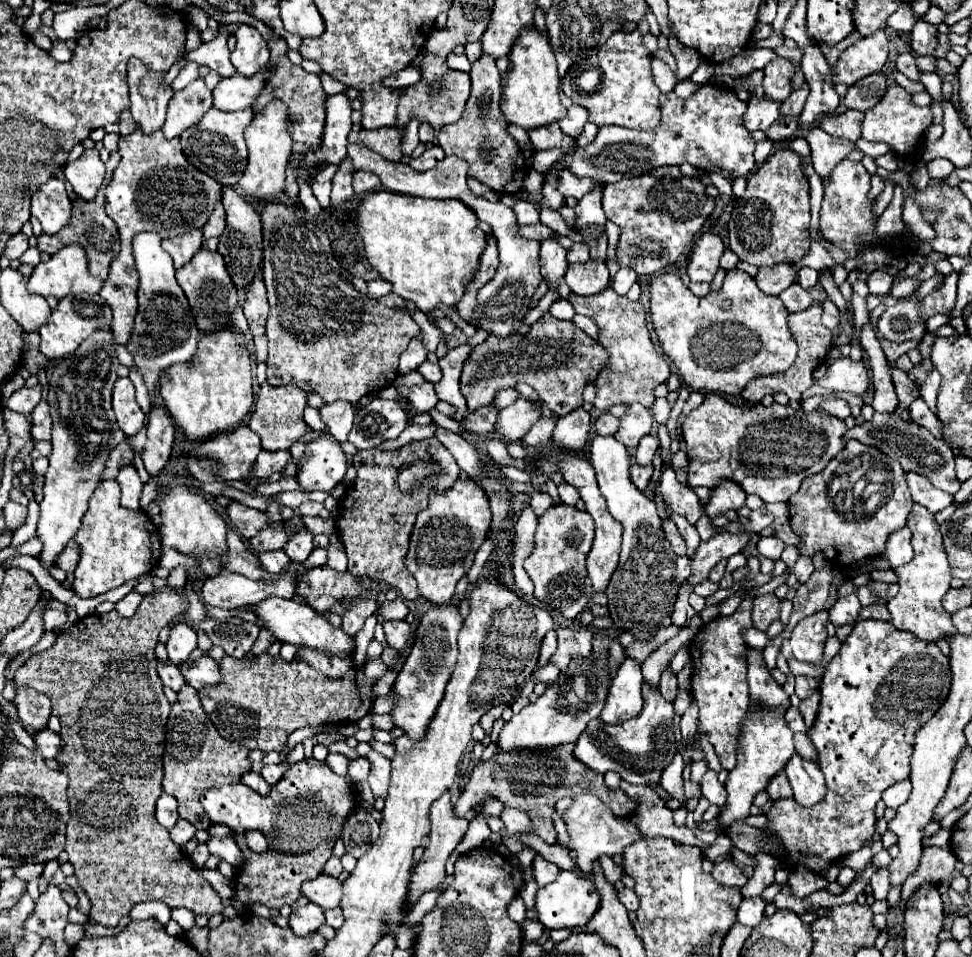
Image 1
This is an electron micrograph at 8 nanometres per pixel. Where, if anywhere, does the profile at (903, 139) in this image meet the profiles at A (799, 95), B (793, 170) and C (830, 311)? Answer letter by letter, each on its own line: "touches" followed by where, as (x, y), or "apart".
A: apart
B: apart
C: apart

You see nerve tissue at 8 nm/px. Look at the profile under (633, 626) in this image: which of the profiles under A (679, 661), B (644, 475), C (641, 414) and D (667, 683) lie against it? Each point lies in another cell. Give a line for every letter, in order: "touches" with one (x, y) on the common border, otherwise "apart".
A: apart
B: touches (632, 481)
C: touches (622, 444)
D: apart

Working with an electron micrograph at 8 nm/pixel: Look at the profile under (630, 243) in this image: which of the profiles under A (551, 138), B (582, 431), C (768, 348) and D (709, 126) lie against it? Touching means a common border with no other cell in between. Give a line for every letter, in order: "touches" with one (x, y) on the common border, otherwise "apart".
A: apart
B: apart
C: touches (659, 273)
D: touches (641, 174)

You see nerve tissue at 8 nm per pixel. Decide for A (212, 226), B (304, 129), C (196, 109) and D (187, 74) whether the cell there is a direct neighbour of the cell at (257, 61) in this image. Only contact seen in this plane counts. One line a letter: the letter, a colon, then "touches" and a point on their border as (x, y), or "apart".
A: apart
B: touches (268, 50)
C: apart
D: apart

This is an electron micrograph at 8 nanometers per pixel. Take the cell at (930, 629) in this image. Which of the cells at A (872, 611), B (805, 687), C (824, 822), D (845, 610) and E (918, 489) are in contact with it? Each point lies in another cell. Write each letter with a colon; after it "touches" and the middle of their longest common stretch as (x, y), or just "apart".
A: touches (888, 611)
B: apart
C: touches (911, 633)
D: apart
E: touches (925, 507)

